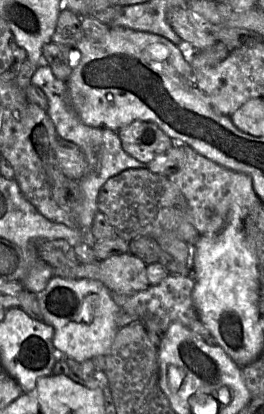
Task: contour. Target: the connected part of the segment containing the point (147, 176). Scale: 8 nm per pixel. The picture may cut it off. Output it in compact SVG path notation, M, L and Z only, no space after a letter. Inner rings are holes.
M147 167L130 168L109 178L99 191L97 204L113 226L115 235L128 242L142 236L173 232L192 245L201 236L190 220L186 200L177 186Z

